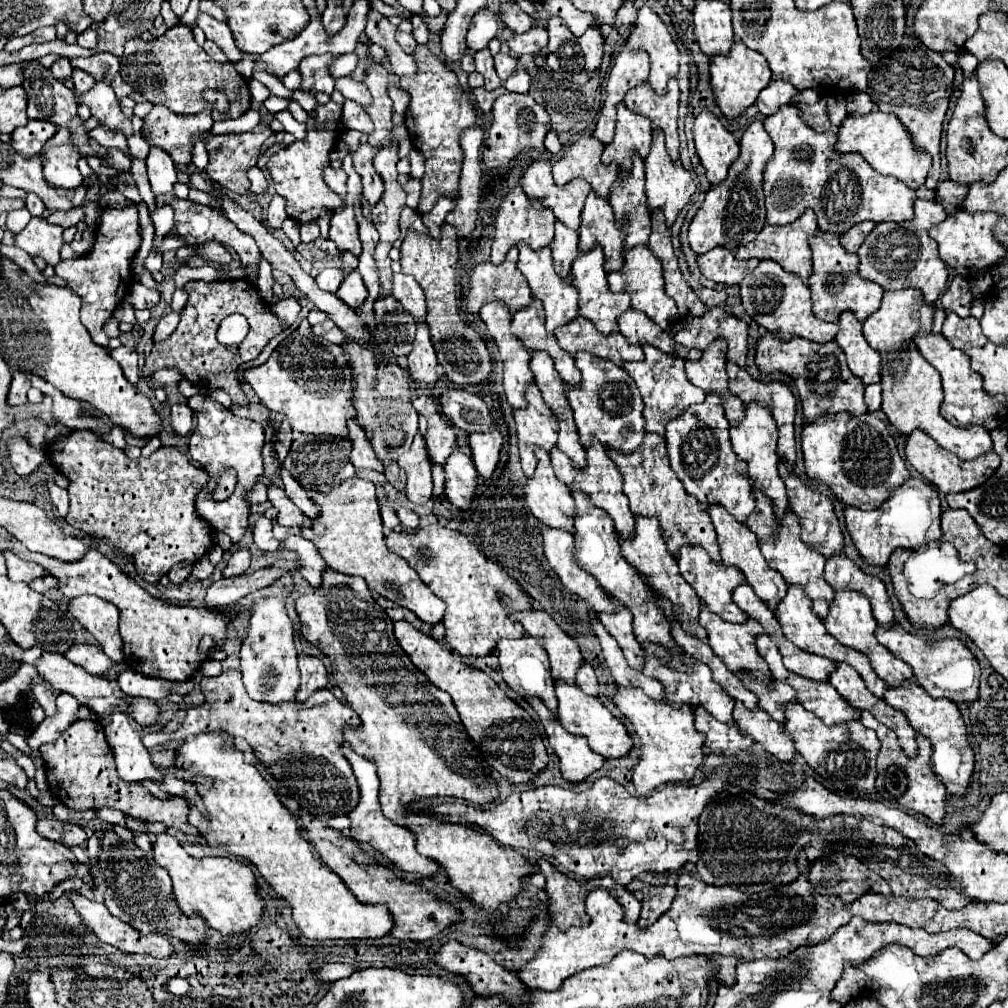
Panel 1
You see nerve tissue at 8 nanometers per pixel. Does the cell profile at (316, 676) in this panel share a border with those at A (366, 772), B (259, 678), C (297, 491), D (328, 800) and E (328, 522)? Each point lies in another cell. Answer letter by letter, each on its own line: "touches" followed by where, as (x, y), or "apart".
A: apart
B: touches (299, 676)
C: apart
D: touches (310, 695)
E: apart

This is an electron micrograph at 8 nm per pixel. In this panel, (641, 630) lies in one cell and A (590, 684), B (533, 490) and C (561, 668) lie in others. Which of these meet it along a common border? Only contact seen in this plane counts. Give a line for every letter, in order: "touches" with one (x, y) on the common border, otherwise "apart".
A: apart
B: touches (574, 511)
C: apart

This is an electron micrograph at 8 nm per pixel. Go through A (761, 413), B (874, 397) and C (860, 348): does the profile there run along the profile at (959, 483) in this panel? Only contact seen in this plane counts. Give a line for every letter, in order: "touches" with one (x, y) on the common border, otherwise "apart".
A: apart
B: apart
C: apart

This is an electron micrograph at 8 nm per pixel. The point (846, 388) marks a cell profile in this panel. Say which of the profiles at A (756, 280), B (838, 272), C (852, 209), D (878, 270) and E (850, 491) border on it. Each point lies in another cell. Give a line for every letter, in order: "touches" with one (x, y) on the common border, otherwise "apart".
A: touches (798, 336)
B: apart
C: apart
D: apart
E: touches (836, 413)

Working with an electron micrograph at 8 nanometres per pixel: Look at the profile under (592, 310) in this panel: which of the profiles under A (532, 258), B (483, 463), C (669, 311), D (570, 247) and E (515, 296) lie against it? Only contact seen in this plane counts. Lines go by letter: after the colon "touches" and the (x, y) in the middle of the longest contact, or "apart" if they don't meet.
A: touches (577, 292)
B: apart
C: touches (617, 291)
D: touches (572, 262)
E: apart

